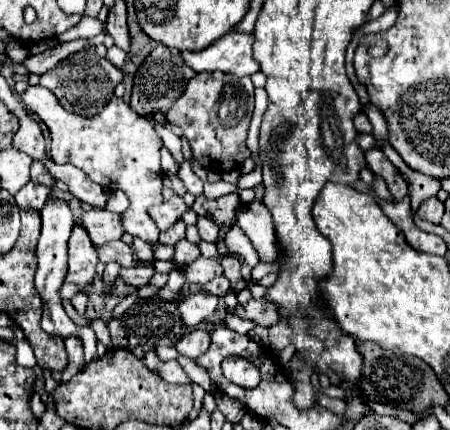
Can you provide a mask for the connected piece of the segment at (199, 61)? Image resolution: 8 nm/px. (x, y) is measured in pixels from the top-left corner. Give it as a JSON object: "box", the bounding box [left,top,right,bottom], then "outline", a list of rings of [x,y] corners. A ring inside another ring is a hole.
{"box":[182,32,260,76],"outline":[[[242,32],[226,34],[208,50],[182,52],[182,58],[196,72],[220,70],[234,76],[250,76],[260,70],[260,64],[252,58],[252,36]]]}

